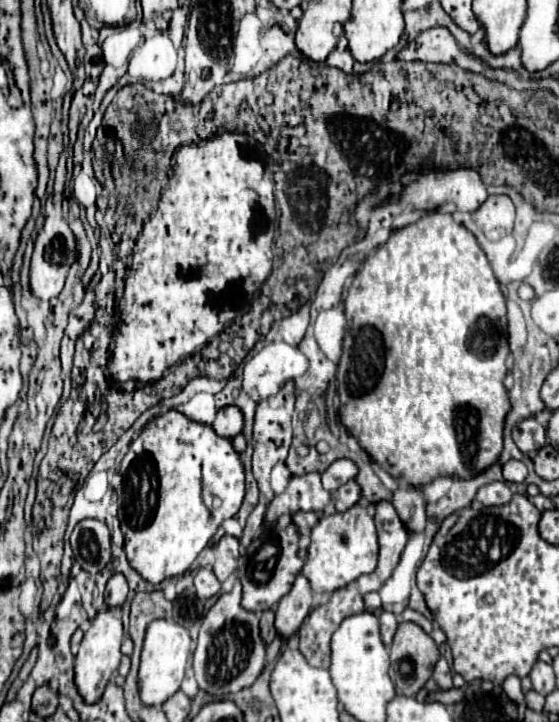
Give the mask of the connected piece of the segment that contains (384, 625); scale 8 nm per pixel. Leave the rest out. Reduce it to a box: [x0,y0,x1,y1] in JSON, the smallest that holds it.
[379,612,399,646]

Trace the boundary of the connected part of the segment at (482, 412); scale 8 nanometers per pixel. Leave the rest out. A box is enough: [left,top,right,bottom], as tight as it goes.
[337,212,511,488]

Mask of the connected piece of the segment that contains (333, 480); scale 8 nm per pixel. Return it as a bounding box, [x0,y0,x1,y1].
[321,460,357,492]

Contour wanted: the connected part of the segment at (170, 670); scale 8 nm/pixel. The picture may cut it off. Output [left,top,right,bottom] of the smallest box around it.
[139,620,191,706]

